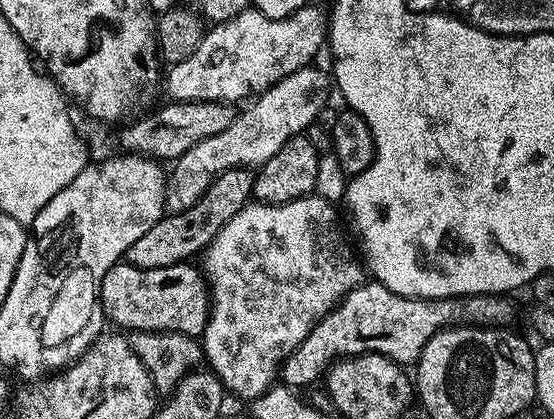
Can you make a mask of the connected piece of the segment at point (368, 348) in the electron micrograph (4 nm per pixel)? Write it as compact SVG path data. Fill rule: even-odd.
M364 282L353 289L328 316L322 316L311 333L284 361L281 380L286 387L300 390L314 380L322 381L336 358L360 356L376 352L387 356L400 366L414 365L419 359L425 342L442 328L450 328L456 322L467 326L507 326L515 316L515 308L503 294L480 294L462 298L418 300L412 296L393 294L383 284Z

